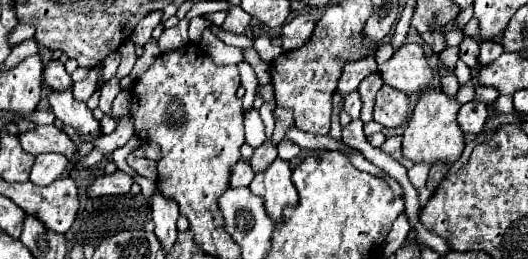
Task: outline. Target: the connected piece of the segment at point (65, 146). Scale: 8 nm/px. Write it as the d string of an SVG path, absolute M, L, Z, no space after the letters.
M37 126L31 132L19 134L19 142L23 146L25 152L39 156L45 152L57 152L63 154L69 162L73 162L73 166L77 166L81 162L81 158L77 156L77 146L75 142L59 128L51 126Z

